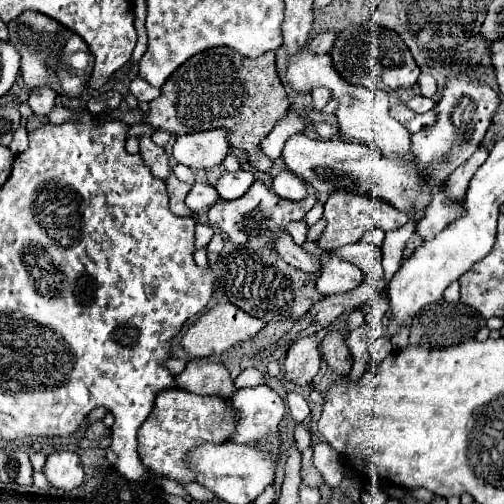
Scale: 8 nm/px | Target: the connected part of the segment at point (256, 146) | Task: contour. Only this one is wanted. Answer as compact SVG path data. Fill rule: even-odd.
M212 48L206 52L200 52L196 56L192 56L190 60L186 60L162 86L162 94L150 102L150 110L148 112L136 112L136 110L128 110L128 112L106 112L104 118L118 118L122 122L126 122L128 126L144 122L158 128L158 130L166 130L172 134L190 134L190 132L202 132L202 130L212 130L212 128L226 128L232 132L230 136L230 144L236 148L242 148L248 152L248 162L252 168L260 170L260 172L270 172L272 170L272 160L268 156L262 154L260 150L260 140L288 114L288 94L278 78L276 72L276 64L274 64L274 52L266 52L258 58L246 58L242 54L238 54L236 50L230 48Z

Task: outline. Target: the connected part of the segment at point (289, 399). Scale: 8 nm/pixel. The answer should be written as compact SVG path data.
M288 392L286 394L286 406L290 410L290 416L296 420L296 422L302 422L310 416L310 406L308 406L308 400L298 394L298 392Z

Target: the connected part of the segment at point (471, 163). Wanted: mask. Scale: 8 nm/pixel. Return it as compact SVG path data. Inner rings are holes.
M480 144L478 150L462 166L458 166L458 170L454 170L454 174L450 174L450 178L448 178L450 198L464 198L470 178L486 162L486 158L488 158L488 148L484 144Z

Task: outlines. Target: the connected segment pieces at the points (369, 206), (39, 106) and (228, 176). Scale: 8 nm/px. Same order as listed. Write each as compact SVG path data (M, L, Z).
M340 188L340 190L330 192L322 218L326 220L326 228L324 228L322 236L318 238L318 246L322 250L330 250L330 248L344 246L348 242L358 242L372 228L382 228L384 232L398 230L398 228L402 228L404 222L416 220L416 214L402 214L402 210L394 208L392 204L388 204L384 200L372 200L362 192L350 192L350 190Z
M34 88L28 98L28 104L34 110L34 114L40 116L46 116L54 108L54 102L56 102L56 94L50 88Z
M238 170L236 174L222 172L222 176L216 180L214 188L222 200L236 200L248 192L252 182L254 182L254 176L248 170Z

